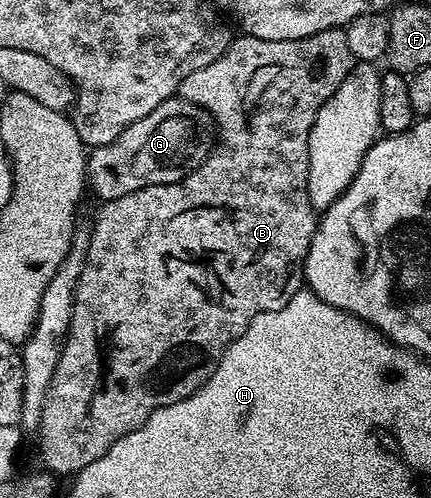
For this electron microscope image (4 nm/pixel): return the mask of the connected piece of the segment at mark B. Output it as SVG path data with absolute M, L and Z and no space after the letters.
M342 28L316 32L300 39L270 40L238 36L221 56L212 60L212 64L192 72L192 76L178 85L181 98L206 111L216 127L217 141L219 138L222 143L219 146L217 143L204 164L200 164L200 168L193 170L184 180L176 184L149 186L128 196L120 196L101 207L102 211L94 222L94 230L89 231L90 243L86 249L86 260L82 264L78 286L74 290L70 331L66 333L62 355L56 364L50 387L46 390L46 407L42 410L40 427L42 443L38 450L42 453L41 465L47 471L55 476L79 474L85 466L92 464L92 460L100 460L100 456L104 456L104 452L108 452L116 440L128 436L128 432L140 429L148 416L152 416L152 412L192 396L192 392L200 389L214 375L214 369L220 364L224 352L244 333L256 316L284 308L294 293L303 289L306 257L316 229L316 211L308 196L308 136L312 132L316 112L320 112L332 92L344 84L355 65L356 59L352 56L352 48L348 48L346 31Z

